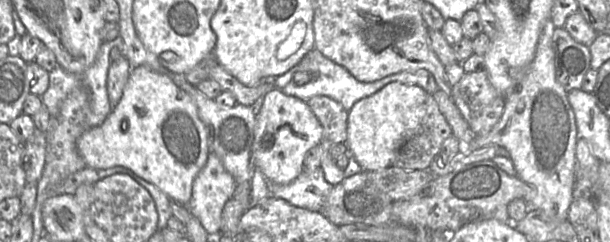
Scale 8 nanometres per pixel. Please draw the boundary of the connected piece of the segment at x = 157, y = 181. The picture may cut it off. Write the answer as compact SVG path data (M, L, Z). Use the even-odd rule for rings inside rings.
M145 65L131 69L120 101L101 125L90 128L78 138L77 150L86 167L106 169L123 166L154 184L170 200L185 206L191 199L193 182L209 155L207 132L192 98L170 77Z

